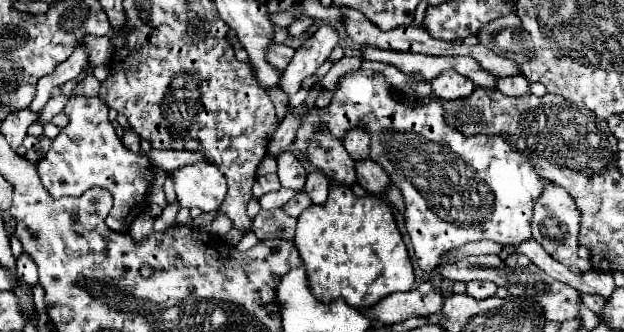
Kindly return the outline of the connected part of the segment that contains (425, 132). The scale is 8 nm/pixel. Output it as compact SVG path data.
M351 71L343 75L333 91L333 99L327 107L309 107L299 117L301 125L297 129L293 145L301 155L307 155L309 141L319 131L329 131L337 139L345 139L345 135L361 127L371 137L371 153L369 157L379 163L405 199L405 225L411 235L411 243L415 249L417 265L423 273L433 273L441 261L443 251L465 245L477 239L489 239L503 245L519 245L521 241L531 239L531 213L533 205L539 201L547 181L535 173L527 157L519 151L513 151L509 143L501 135L463 135L457 129L445 123L445 111L439 99L431 99L429 103L413 101L401 103L395 97L395 91L389 87L385 77L377 71Z

